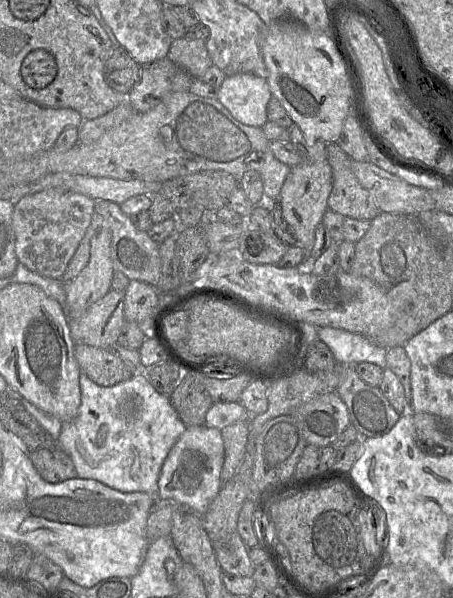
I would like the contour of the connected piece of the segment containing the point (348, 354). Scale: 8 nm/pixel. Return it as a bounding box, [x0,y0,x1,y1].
[317,327,387,369]

